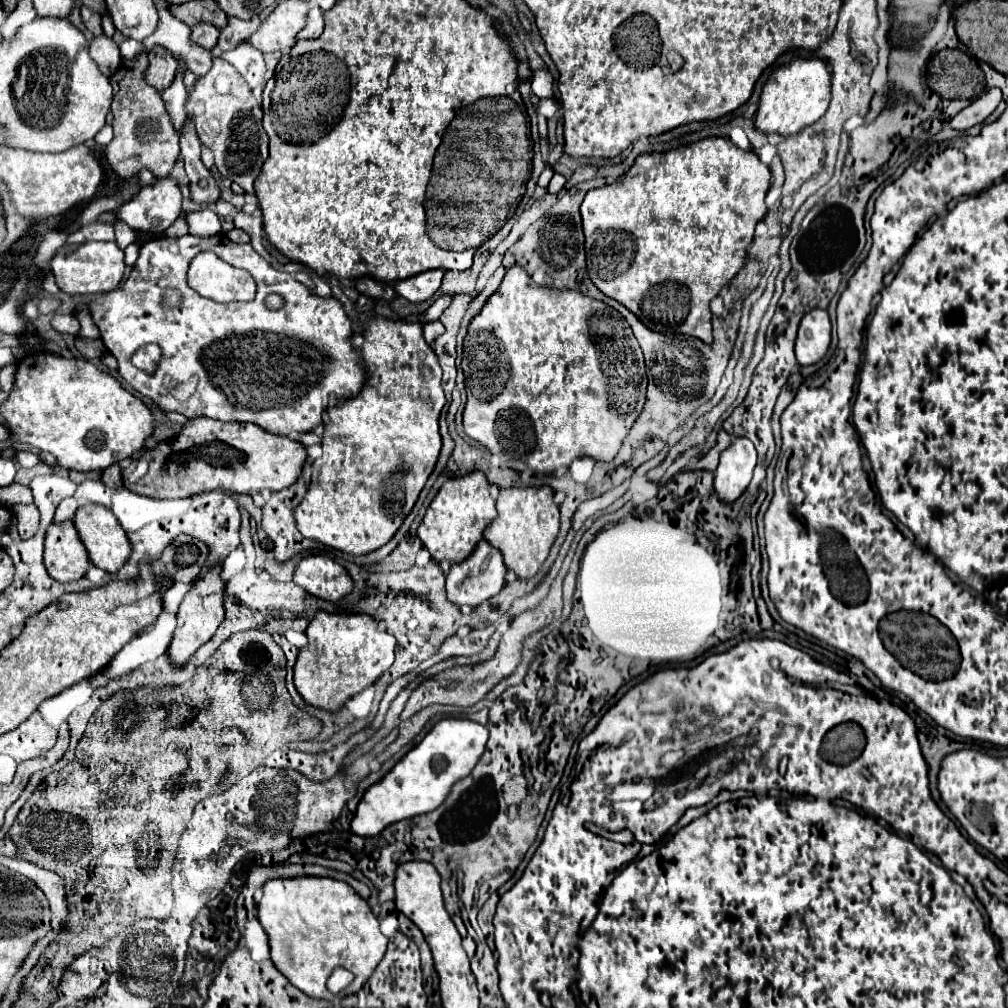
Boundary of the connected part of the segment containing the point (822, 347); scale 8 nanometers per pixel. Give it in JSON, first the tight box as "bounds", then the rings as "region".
{"bounds":[796,310,830,366],"region":[[[810,310],[804,314],[800,328],[798,328],[798,338],[796,338],[796,358],[800,366],[816,364],[828,350],[830,346],[830,318],[826,310]]]}

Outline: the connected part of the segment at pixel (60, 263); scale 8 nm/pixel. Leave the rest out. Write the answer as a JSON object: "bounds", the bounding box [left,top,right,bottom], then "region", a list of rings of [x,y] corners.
{"bounds":[52,242,124,296],"region":[[[86,242],[80,246],[62,246],[52,260],[56,284],[62,292],[70,296],[102,294],[114,290],[124,276],[122,266],[124,266],[122,250],[116,246],[116,242]]]}

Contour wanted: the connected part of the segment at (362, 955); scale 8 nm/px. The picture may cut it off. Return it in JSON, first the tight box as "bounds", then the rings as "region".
{"bounds":[258,876,388,1000],"region":[[[300,876],[300,878],[274,878],[266,880],[262,886],[264,896],[258,902],[258,920],[268,934],[270,942],[270,958],[274,966],[304,994],[312,998],[328,1000],[330,992],[326,988],[326,978],[332,974],[336,966],[344,966],[354,974],[354,982],[342,990],[342,998],[348,994],[356,994],[364,982],[370,978],[374,968],[380,964],[388,938],[380,930],[378,918],[372,914],[368,902],[360,898],[352,886],[334,878],[320,878],[320,876]]]}

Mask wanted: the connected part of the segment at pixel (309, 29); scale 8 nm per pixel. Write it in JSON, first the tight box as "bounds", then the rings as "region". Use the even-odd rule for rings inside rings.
{"bounds":[298,6,324,38],"region":[[[318,6],[310,8],[306,14],[306,26],[298,32],[298,38],[318,38],[324,30],[324,20],[322,20],[322,10]]]}

